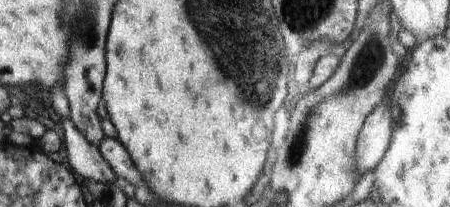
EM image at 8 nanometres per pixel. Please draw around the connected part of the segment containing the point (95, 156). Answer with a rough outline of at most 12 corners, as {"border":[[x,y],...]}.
{"border":[[60,118],[71,170],[85,180],[118,182],[103,155]]}

